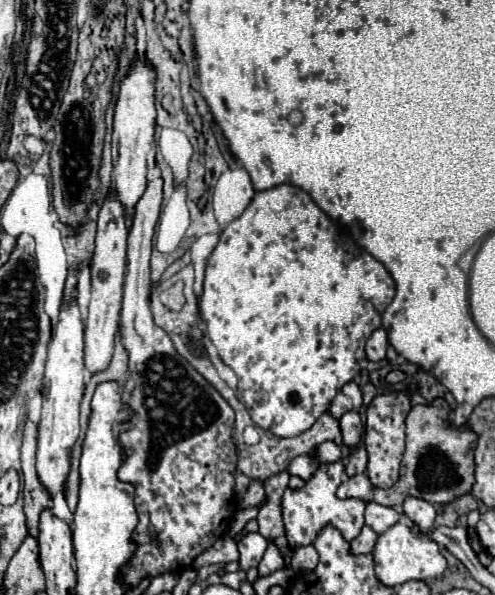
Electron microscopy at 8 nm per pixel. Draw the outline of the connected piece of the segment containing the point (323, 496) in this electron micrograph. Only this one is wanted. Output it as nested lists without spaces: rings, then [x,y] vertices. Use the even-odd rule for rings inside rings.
[[[341,461],[323,463],[315,469],[311,479],[305,481],[301,489],[289,489],[289,487],[285,489],[281,497],[281,515],[285,523],[287,543],[291,549],[301,547],[301,545],[311,545],[315,537],[319,535],[319,531],[327,525],[339,529],[345,541],[353,541],[361,533],[361,527],[365,525],[363,521],[365,503],[359,499],[337,499],[335,497],[335,491],[341,485],[343,473],[345,473],[345,467]]]

